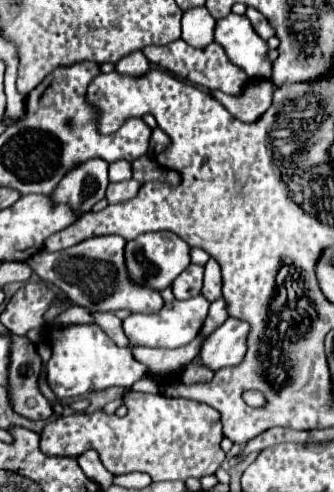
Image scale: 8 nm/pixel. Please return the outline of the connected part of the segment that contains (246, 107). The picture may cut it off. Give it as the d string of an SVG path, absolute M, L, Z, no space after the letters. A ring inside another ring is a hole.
M252 80L240 96L228 96L224 92L212 92L214 98L230 110L230 114L242 122L258 120L262 112L272 102L272 82L270 80Z

